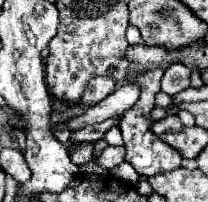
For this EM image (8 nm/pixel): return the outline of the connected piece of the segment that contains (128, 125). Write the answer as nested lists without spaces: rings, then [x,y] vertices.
[[[147,69],[143,73],[137,73],[135,75],[135,83],[139,83],[141,87],[141,95],[139,95],[139,101],[127,109],[127,113],[123,113],[121,117],[121,133],[123,133],[123,139],[125,139],[125,149],[127,149],[127,155],[125,155],[125,161],[131,163],[135,167],[135,171],[143,177],[153,177],[153,175],[159,175],[159,173],[165,173],[169,169],[177,169],[181,167],[181,153],[173,147],[169,147],[165,141],[161,141],[153,131],[153,119],[151,119],[151,111],[155,107],[155,95],[159,93],[159,81],[163,77],[163,69]]]

